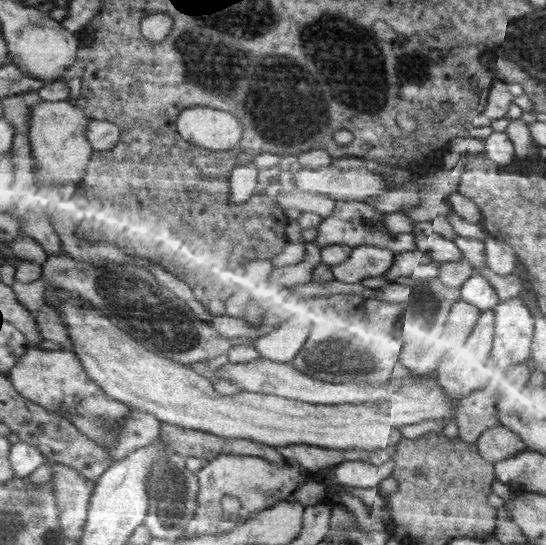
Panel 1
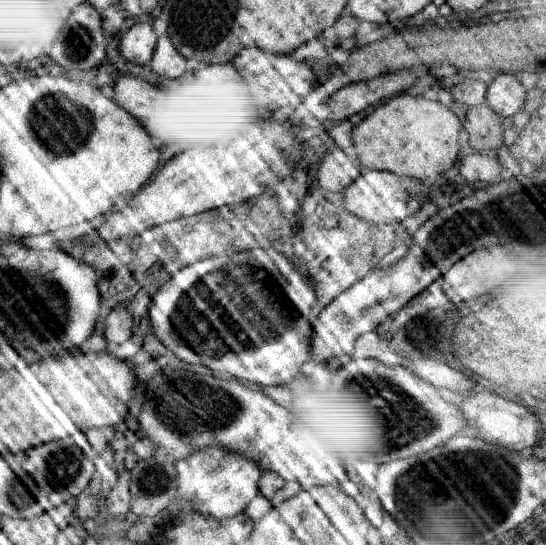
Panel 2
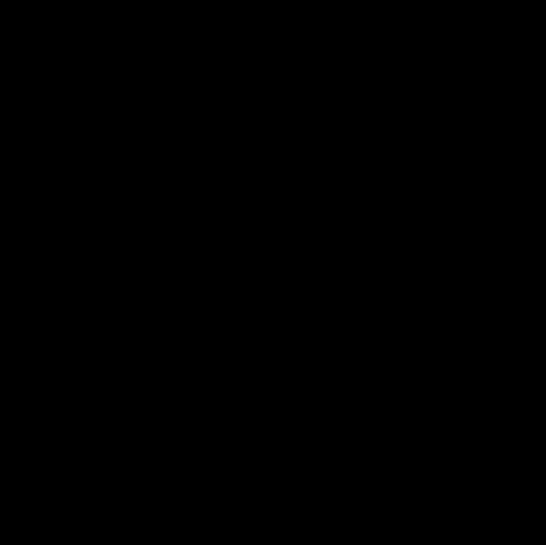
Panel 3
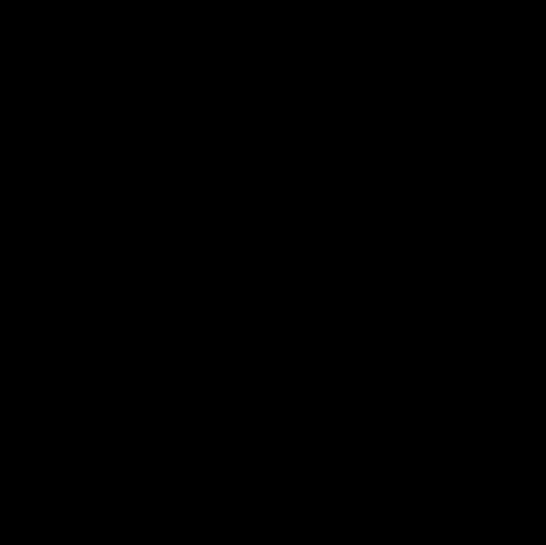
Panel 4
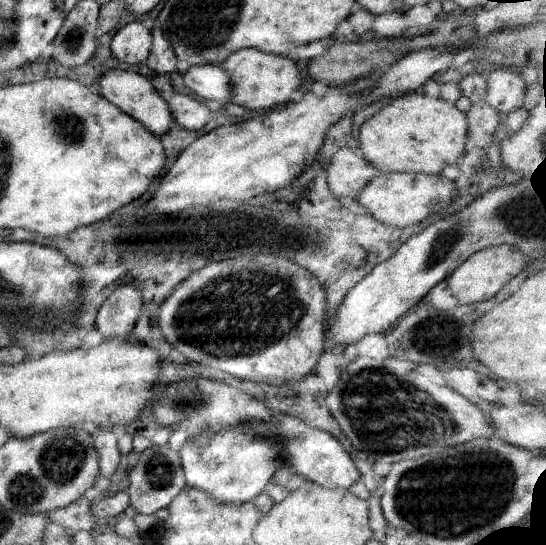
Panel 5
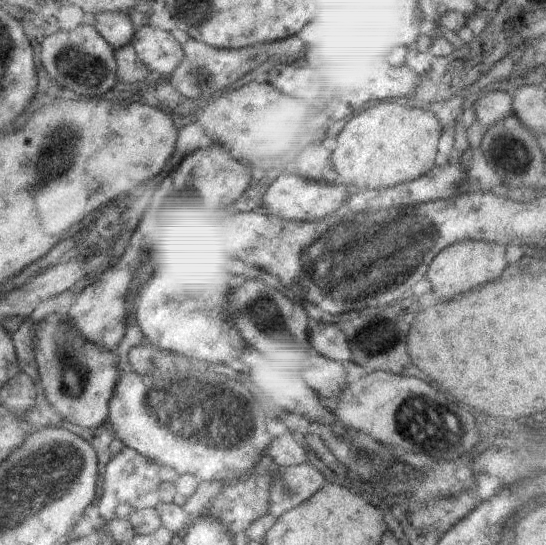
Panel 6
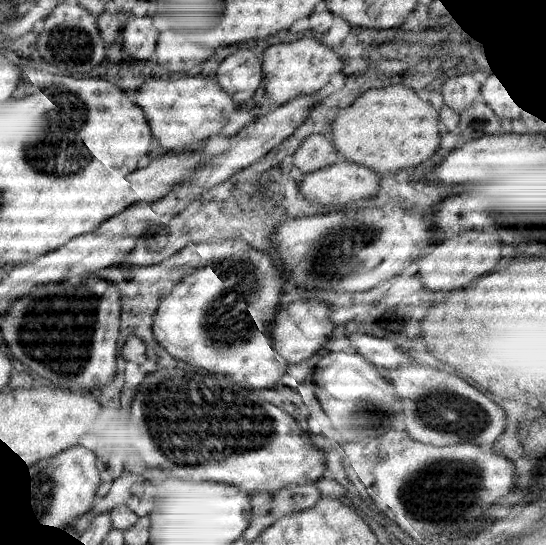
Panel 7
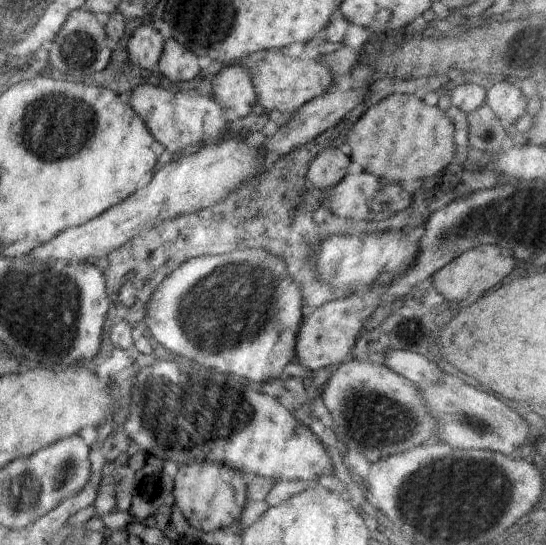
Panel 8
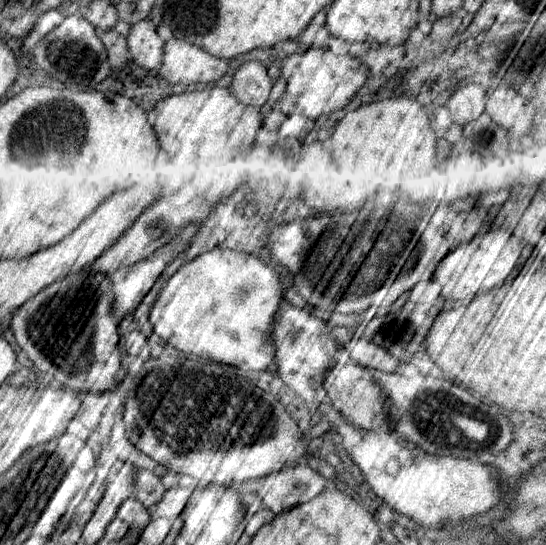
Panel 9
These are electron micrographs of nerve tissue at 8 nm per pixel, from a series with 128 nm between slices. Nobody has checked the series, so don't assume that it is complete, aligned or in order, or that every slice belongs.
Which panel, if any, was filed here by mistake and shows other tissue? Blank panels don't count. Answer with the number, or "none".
1

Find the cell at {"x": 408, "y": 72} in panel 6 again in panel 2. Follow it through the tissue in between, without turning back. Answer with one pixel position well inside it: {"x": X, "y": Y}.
{"x": 274, "y": 81}

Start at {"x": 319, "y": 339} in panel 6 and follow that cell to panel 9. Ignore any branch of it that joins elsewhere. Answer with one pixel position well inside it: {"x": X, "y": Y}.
{"x": 365, "y": 354}

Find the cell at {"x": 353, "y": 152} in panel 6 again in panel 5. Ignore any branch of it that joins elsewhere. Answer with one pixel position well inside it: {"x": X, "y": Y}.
{"x": 418, "y": 134}

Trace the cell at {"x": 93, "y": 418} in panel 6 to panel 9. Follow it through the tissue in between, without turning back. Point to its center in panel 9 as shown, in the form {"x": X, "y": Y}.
{"x": 69, "y": 330}

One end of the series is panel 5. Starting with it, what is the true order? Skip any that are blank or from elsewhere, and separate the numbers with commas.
5, 2, 8, 7, 9, 6

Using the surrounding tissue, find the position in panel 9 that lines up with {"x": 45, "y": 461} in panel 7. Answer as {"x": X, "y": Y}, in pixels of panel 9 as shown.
{"x": 43, "y": 450}

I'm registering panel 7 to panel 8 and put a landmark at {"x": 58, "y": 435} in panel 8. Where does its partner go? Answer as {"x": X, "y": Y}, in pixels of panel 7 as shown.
{"x": 67, "y": 445}

